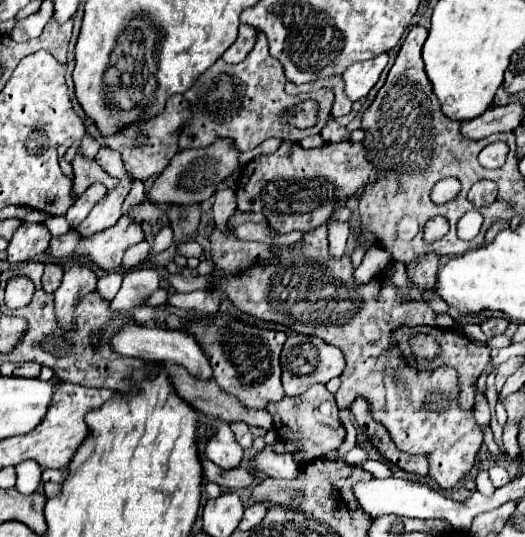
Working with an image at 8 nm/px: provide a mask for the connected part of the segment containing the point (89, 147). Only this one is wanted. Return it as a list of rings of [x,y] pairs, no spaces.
[[[89,135],[83,137],[83,141],[81,141],[81,151],[83,151],[83,155],[87,155],[87,157],[95,157],[95,153],[97,153],[99,149],[101,149],[101,143],[99,143],[99,141],[91,139]]]

